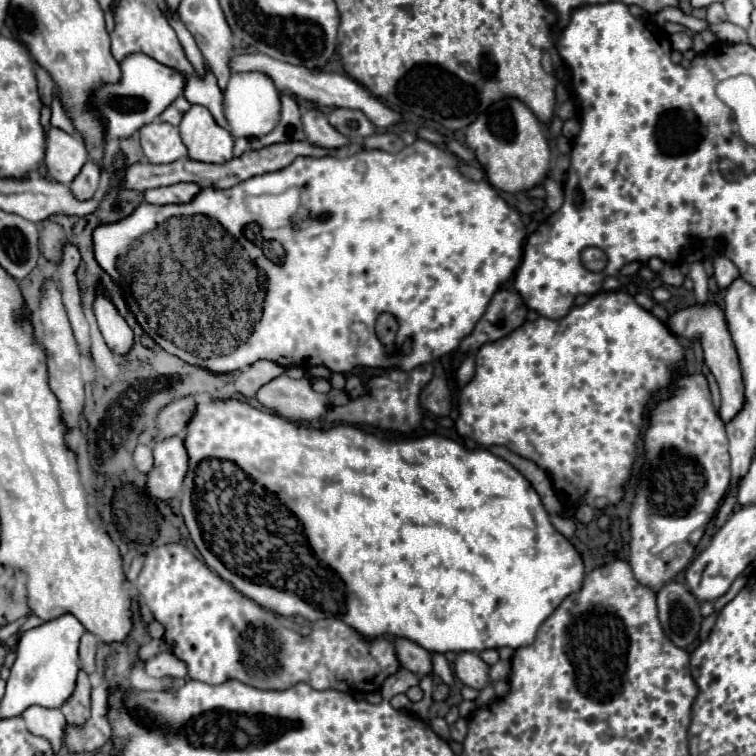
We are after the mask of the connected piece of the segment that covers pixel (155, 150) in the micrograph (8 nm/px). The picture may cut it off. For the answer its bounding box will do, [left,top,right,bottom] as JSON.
[140,121,188,163]

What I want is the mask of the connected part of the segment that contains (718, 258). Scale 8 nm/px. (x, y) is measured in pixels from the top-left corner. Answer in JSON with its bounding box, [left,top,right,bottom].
[712,255,738,287]

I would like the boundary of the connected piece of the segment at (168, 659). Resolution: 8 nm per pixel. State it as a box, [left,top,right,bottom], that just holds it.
[144,653,186,677]

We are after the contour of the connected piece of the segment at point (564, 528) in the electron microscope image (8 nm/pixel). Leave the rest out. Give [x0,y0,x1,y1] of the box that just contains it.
[552,515,576,539]

